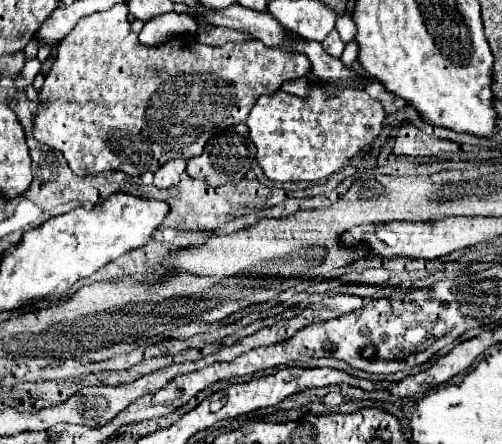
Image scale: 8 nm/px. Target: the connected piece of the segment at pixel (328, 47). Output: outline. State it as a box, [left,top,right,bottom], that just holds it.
[322,30,344,56]

